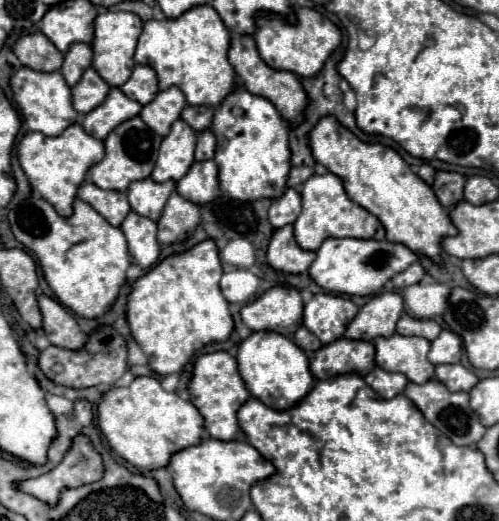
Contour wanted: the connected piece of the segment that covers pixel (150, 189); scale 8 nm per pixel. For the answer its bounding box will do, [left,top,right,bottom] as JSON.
[126,178,174,220]

